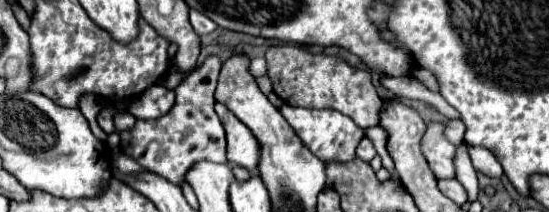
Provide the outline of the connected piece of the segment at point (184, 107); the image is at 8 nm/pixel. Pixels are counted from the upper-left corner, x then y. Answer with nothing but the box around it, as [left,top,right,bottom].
[119,56,227,188]

